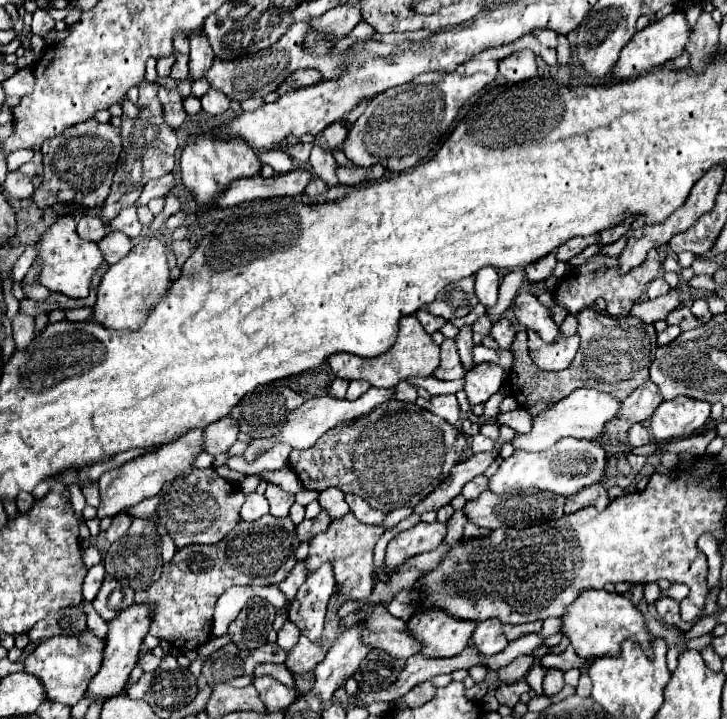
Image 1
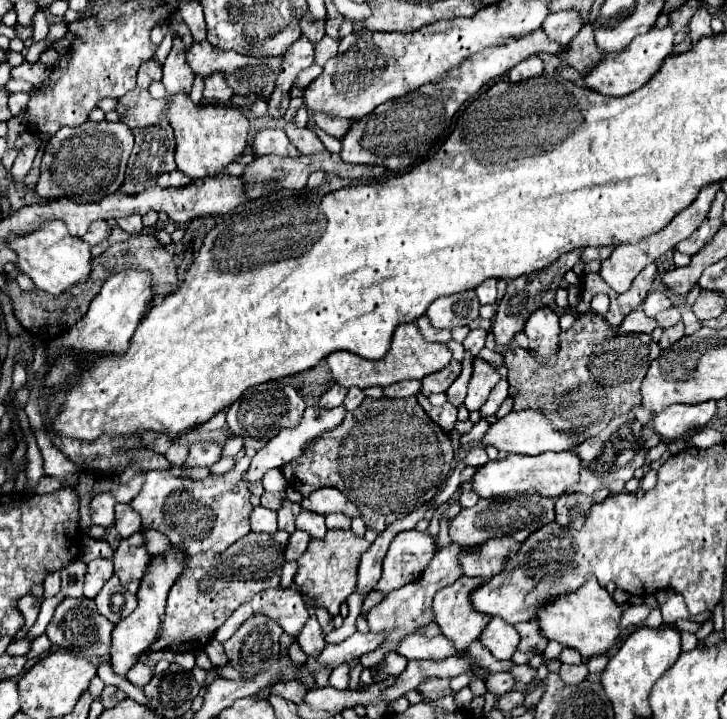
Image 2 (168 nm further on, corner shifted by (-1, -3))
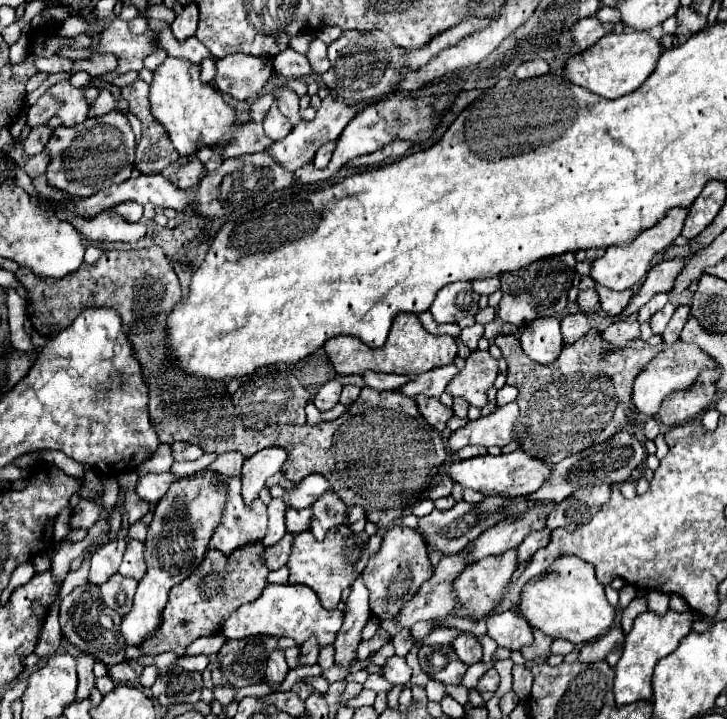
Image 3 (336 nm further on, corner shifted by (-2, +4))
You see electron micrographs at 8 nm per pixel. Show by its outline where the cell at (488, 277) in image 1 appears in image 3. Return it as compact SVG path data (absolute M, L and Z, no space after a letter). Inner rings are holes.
M498 277L478 279L478 281L472 281L472 285L474 285L474 291L478 291L480 295L490 295L490 293L494 293L496 289L500 289L500 279L498 279Z

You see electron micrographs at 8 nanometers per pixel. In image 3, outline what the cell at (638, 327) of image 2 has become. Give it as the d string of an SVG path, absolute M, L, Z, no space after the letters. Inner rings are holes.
M632 313L628 319L614 321L604 333L604 339L608 339L614 347L624 347L628 341L640 337L640 323L638 323L638 313Z

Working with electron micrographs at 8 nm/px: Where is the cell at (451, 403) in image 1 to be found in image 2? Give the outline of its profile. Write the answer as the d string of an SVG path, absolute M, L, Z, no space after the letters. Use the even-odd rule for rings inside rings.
M417 394L417 400L419 400L421 408L429 414L429 418L433 418L433 422L437 422L441 426L441 430L445 430L447 434L453 430L453 426L457 422L457 408L451 406L451 402L445 402L443 406L433 406L423 394Z

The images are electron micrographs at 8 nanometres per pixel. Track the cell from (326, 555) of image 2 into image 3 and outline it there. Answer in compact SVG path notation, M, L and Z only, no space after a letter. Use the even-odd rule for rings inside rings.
M346 525L332 527L322 541L316 541L310 531L298 533L292 543L292 553L288 559L288 569L290 569L290 583L296 585L308 585L320 599L320 603L326 609L336 609L340 603L340 593L342 589L350 587L354 579L358 577L358 561L366 557L366 543L368 535L366 533L354 533Z

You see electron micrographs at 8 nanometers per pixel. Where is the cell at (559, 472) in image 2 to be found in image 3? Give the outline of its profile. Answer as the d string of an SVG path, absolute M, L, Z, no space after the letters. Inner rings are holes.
M518 447L516 451L508 453L508 455L478 455L466 461L458 461L450 467L448 475L458 481L462 487L470 487L474 491L480 491L482 495L530 495L534 491L538 491L542 487L542 483L546 483L550 479L550 471L552 471L552 463L538 459L534 455L530 455L528 451L524 451L522 447Z

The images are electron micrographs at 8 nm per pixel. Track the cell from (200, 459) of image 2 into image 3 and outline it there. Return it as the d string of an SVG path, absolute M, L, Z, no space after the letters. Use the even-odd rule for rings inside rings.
M174 443L172 445L174 461L194 461L202 455L204 455L204 451L198 445L192 445L192 443Z

